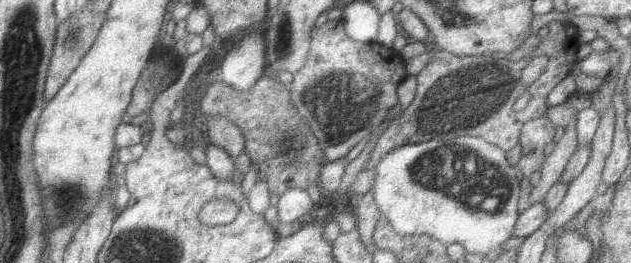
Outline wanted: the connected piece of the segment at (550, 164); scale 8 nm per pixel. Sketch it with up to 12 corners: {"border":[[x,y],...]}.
{"border":[[577,123],[547,151],[531,205],[545,201],[577,149]]}

